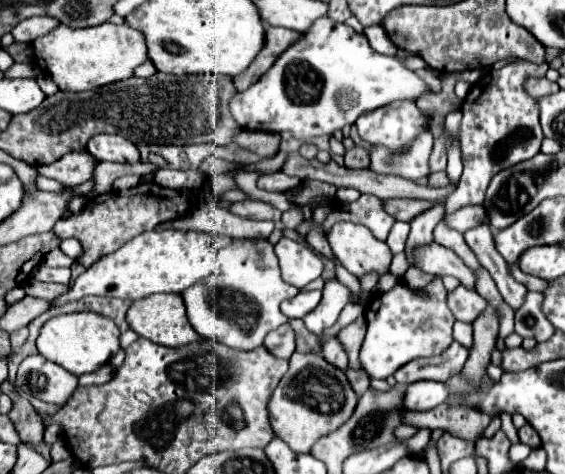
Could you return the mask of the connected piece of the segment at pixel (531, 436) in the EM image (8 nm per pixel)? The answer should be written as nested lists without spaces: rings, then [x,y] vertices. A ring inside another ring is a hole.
[[[530,424],[522,426],[518,430],[518,436],[520,436],[520,442],[526,444],[526,446],[530,446],[530,448],[538,448],[540,446],[540,436],[538,436],[538,432]]]

